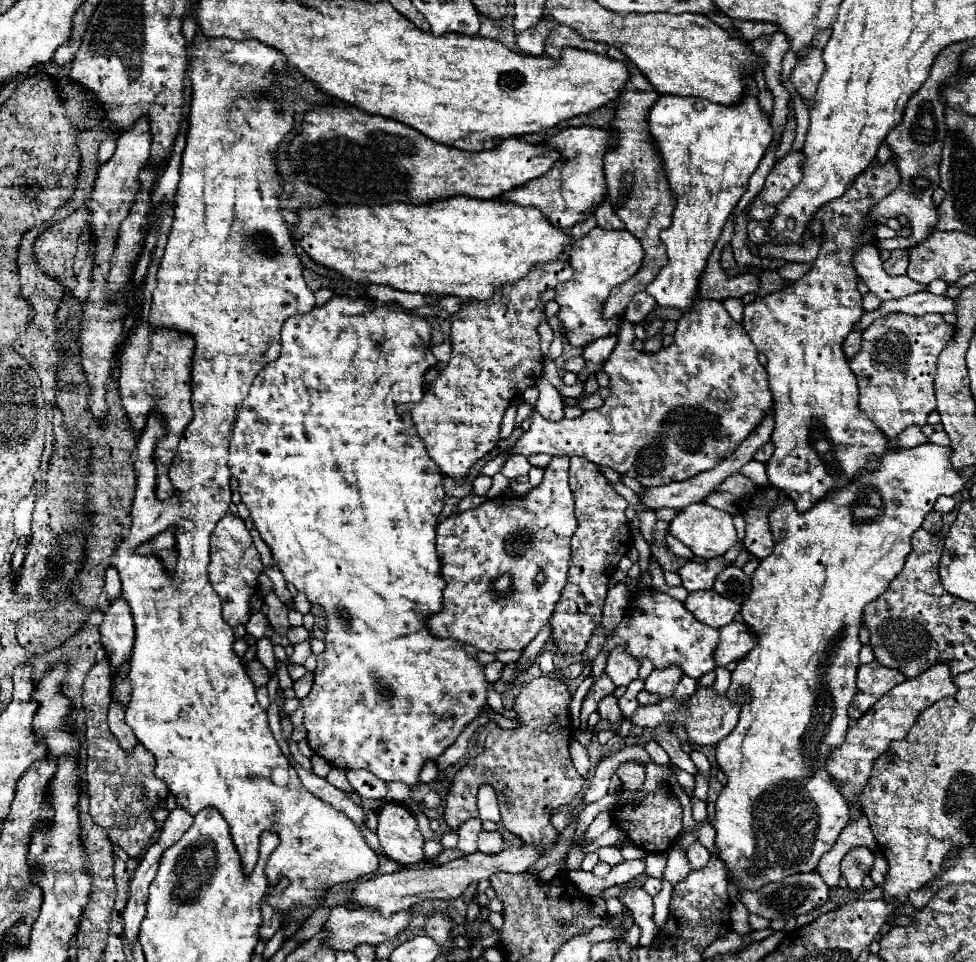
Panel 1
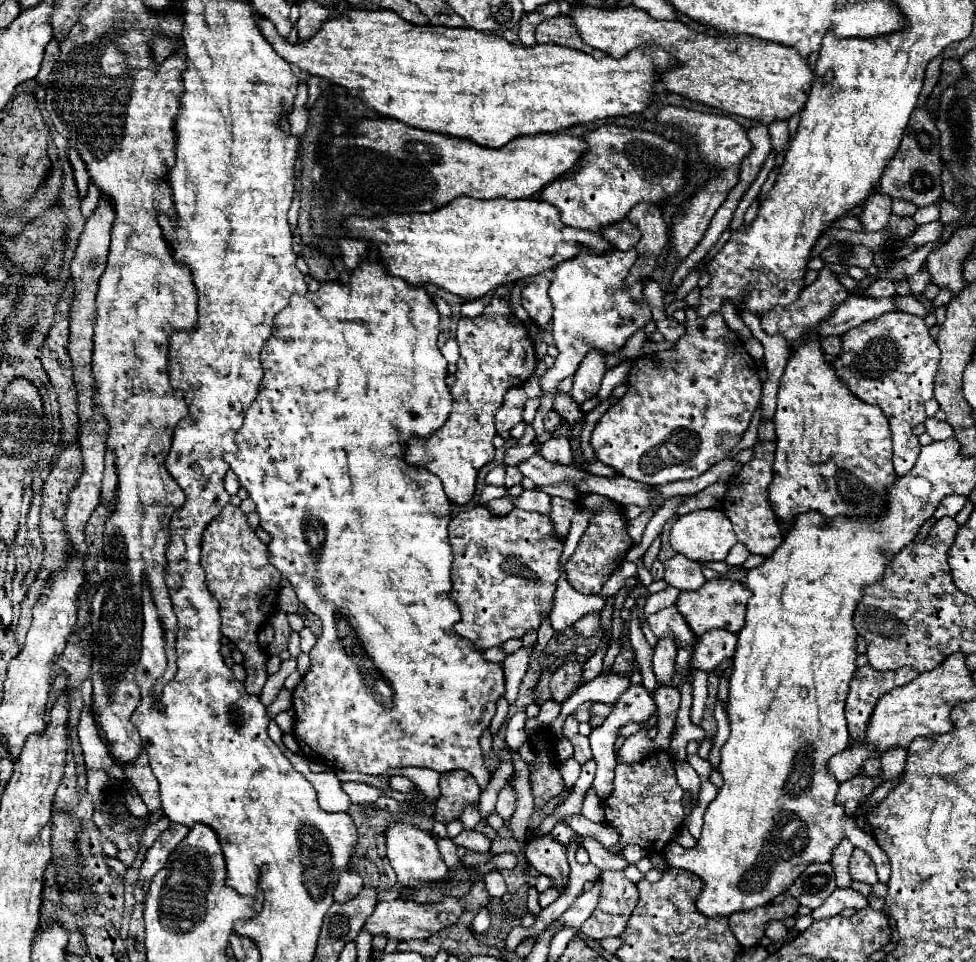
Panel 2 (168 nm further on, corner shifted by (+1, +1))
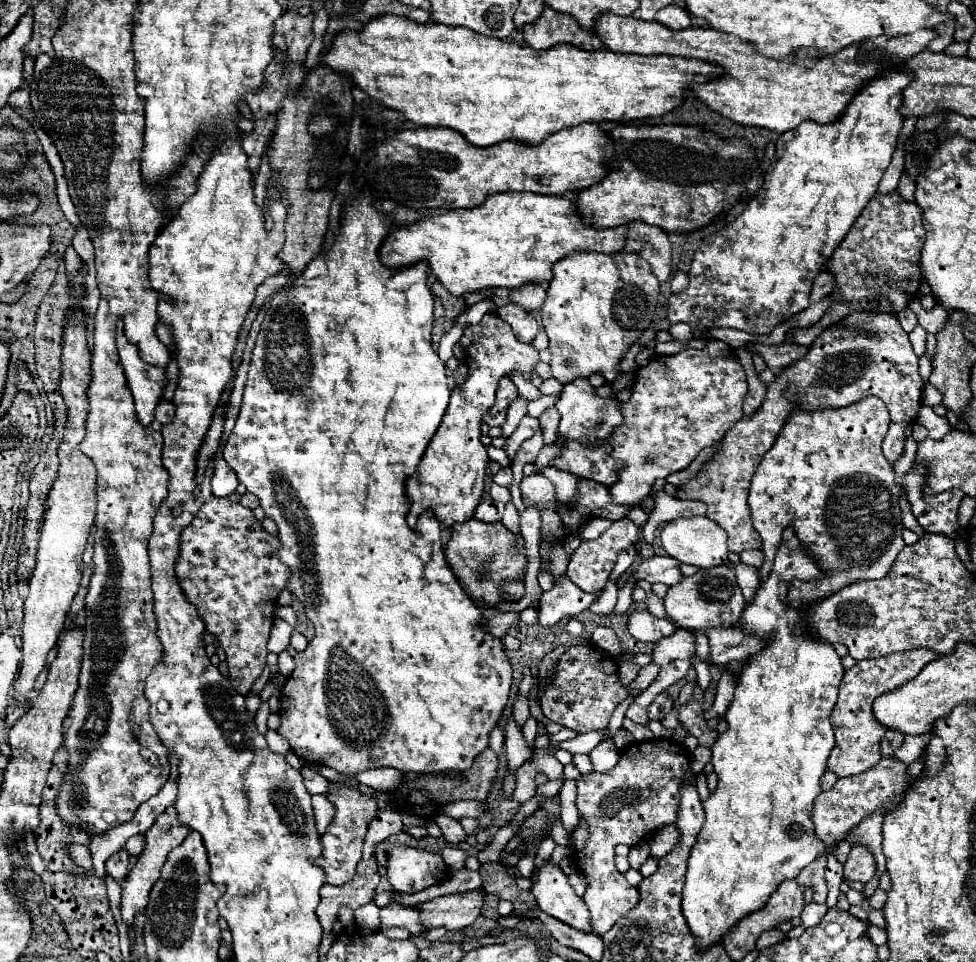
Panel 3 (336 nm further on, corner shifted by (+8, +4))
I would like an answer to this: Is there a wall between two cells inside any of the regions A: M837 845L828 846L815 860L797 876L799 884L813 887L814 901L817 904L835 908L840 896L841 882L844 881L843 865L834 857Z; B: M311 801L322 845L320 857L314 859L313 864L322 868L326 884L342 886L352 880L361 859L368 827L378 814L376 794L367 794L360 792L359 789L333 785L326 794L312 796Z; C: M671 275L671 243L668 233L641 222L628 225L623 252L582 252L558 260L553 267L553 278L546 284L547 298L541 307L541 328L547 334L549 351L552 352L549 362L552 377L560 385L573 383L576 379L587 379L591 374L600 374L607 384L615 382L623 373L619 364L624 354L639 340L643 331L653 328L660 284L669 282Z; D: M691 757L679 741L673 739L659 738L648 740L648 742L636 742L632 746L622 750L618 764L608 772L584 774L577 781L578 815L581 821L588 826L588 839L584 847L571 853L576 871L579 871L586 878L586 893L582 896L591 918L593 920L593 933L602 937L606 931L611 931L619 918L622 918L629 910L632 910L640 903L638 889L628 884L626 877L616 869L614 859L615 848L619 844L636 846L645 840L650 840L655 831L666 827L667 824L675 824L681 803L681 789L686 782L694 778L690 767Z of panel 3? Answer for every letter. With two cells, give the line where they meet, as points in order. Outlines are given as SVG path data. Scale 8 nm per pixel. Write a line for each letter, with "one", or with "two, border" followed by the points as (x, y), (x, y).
A: two, border (828, 848), (824, 868), (824, 879), (827, 885), (825, 904)
B: two, border (326, 794), (325, 796), (333, 807), (334, 813), (322, 835)
C: two, border (624, 251), (637, 253), (648, 264), (651, 273), (661, 282)
D: one

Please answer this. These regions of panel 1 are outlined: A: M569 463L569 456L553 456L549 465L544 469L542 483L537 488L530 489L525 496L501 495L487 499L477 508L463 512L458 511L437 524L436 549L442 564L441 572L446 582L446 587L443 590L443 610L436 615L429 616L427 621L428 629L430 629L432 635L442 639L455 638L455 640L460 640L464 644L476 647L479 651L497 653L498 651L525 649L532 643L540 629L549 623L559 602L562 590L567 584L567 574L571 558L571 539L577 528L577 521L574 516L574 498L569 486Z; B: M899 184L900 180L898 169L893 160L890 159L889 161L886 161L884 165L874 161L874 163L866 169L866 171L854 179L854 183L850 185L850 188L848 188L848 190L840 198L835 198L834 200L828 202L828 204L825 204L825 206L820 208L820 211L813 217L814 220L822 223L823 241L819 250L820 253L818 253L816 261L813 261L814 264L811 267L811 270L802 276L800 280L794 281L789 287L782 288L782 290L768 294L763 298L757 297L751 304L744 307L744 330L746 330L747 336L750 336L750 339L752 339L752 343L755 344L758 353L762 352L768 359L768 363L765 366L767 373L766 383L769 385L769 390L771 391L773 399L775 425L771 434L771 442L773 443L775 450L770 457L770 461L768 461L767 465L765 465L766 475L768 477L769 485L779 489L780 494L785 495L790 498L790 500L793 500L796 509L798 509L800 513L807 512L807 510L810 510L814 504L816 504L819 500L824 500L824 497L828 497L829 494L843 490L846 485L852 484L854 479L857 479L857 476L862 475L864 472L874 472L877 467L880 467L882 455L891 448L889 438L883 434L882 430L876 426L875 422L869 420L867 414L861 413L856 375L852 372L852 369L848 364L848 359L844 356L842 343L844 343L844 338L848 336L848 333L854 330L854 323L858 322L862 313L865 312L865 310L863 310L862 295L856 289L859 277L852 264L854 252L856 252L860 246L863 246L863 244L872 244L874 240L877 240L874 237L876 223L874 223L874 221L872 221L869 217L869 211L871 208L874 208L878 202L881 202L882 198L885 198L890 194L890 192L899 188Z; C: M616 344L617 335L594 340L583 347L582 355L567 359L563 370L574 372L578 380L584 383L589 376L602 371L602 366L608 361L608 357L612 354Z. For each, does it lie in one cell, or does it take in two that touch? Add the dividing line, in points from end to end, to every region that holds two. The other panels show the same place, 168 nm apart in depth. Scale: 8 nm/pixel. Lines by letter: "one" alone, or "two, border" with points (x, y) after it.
A: one
B: one
C: two, border (582, 355), (581, 357), (585, 361), (585, 368), (577, 375)

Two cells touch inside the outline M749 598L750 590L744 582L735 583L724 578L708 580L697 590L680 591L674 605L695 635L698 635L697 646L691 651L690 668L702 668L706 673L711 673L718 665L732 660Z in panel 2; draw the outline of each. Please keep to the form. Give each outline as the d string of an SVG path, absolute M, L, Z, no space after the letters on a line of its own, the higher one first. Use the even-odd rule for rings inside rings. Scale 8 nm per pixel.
M718 578L708 580L697 590L680 591L674 605L695 635L701 636L710 630L726 630L738 634L745 621L746 605L751 598L750 590L744 582L735 583L728 579Z
M710 630L698 636L697 646L692 650L690 668L702 668L711 673L715 667L732 660L738 642L738 634L726 630Z

